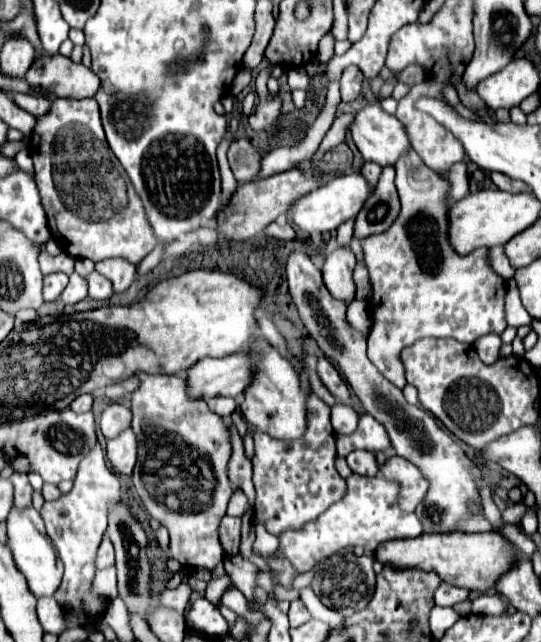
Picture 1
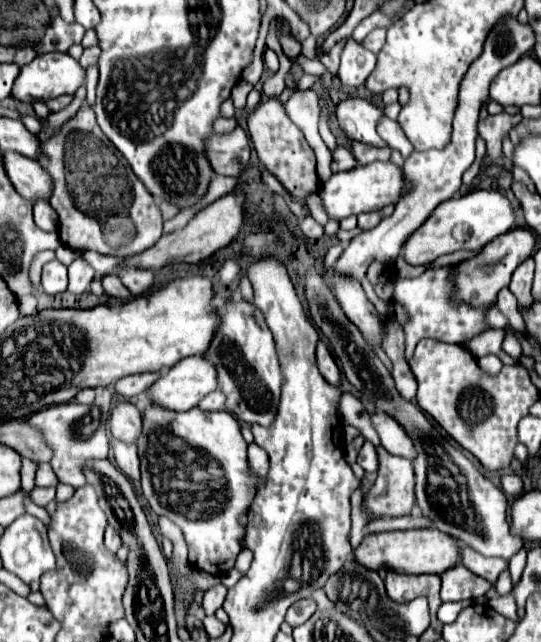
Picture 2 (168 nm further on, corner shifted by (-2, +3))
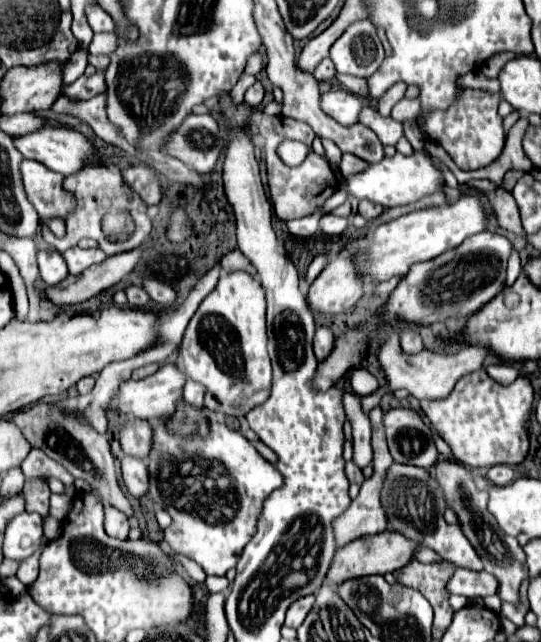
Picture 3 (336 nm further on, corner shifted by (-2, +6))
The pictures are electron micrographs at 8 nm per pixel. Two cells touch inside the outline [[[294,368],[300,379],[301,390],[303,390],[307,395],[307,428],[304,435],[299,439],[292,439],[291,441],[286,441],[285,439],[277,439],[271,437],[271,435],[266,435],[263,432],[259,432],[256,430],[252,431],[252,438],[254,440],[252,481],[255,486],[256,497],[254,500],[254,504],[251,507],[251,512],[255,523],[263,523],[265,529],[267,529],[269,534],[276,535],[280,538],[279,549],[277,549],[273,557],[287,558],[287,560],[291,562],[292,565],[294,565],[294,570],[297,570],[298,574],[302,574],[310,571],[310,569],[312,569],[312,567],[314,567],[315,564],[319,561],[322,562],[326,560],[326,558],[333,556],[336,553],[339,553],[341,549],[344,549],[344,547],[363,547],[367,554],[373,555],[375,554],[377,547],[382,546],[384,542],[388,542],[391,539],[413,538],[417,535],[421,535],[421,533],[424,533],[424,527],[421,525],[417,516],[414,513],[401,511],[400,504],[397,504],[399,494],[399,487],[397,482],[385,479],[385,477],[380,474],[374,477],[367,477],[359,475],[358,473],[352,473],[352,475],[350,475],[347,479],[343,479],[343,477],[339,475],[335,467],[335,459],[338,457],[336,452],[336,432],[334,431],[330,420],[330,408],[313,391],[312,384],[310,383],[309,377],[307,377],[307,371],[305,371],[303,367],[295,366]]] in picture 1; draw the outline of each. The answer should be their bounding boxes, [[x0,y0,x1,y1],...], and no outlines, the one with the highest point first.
[[251,366,346,538],[273,473,424,574]]

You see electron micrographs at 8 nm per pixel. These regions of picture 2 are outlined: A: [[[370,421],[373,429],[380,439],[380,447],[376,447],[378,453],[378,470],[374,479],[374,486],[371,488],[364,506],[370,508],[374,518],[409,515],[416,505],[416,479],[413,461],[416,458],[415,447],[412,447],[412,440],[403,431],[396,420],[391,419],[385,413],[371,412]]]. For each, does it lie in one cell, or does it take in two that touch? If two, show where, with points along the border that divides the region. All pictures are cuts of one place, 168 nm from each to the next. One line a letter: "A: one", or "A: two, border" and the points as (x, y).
A: two, border (381, 446), (390, 453), (405, 456), (412, 461)

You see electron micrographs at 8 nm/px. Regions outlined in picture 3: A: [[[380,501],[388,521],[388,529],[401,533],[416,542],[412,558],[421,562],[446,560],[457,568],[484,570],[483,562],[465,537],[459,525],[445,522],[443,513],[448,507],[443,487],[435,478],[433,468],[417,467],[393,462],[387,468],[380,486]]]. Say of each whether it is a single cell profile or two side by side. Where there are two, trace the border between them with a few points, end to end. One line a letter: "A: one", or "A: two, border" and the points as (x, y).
A: two, border (417, 545), (419, 543), (426, 545), (441, 559)

